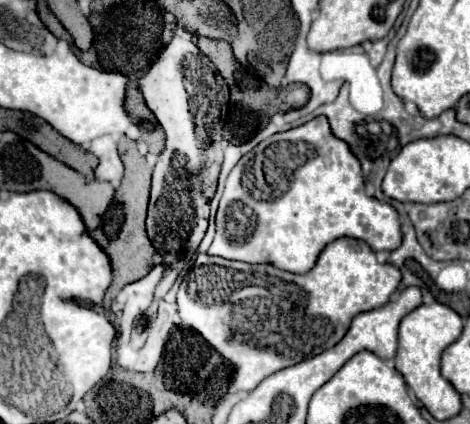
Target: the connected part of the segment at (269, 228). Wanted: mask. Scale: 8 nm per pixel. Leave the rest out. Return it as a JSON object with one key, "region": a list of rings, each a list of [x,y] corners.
{"region":[[[320,115],[300,127],[264,139],[238,161],[226,179],[216,215],[216,237],[208,255],[244,263],[268,263],[276,269],[302,275],[316,265],[322,249],[340,237],[362,239],[372,251],[394,251],[402,241],[400,215],[390,203],[380,203],[366,195],[360,161],[350,145],[332,133],[328,117]]]}

